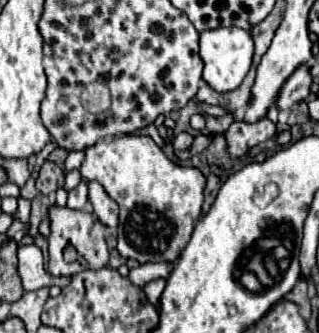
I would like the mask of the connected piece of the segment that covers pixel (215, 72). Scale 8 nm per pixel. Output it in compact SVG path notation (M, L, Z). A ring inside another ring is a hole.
M220 27L212 31L204 31L200 35L200 57L204 61L202 79L218 93L230 93L240 87L240 83L244 81L252 65L252 55L254 55L254 43L252 43L250 33L244 29Z

